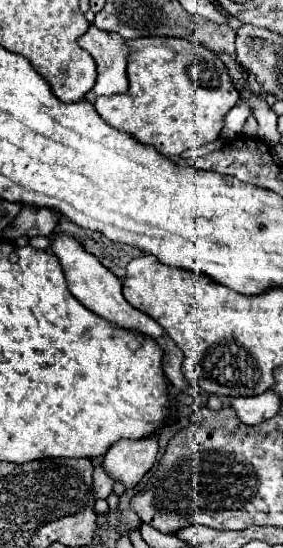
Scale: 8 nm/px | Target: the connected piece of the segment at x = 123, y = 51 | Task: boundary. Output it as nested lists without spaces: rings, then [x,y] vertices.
[[[91,25],[85,35],[79,37],[79,45],[91,53],[97,63],[97,83],[85,95],[87,101],[95,101],[99,95],[115,95],[127,91],[127,57],[129,49],[123,37],[117,33],[105,33]]]

